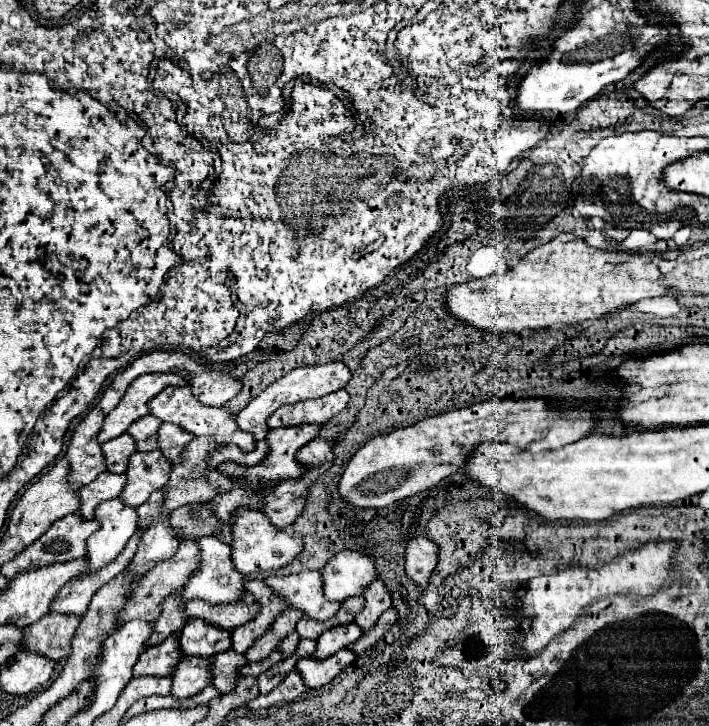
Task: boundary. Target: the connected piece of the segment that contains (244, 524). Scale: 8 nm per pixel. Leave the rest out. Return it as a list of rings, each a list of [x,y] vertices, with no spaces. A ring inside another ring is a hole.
[[[239,508],[233,512],[233,524],[231,524],[231,562],[237,572],[251,574],[251,572],[265,572],[265,570],[277,570],[285,564],[289,564],[301,550],[301,538],[291,536],[289,530],[277,530],[269,524],[269,518],[259,510]]]

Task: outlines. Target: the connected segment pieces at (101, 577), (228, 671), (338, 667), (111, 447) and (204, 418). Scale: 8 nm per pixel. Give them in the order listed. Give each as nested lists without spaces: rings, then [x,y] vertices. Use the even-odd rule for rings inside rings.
[[[135,532],[133,538],[129,538],[129,542],[125,544],[123,552],[109,562],[105,568],[91,572],[89,576],[85,576],[85,580],[73,580],[67,582],[59,594],[53,598],[49,612],[57,612],[57,614],[65,614],[65,616],[83,616],[85,608],[93,596],[93,592],[97,592],[97,588],[101,588],[103,584],[107,584],[111,578],[115,578],[117,574],[121,574],[127,566],[127,562],[133,558],[135,550],[137,550],[137,542],[139,542],[141,532]]]
[[[225,650],[225,652],[219,652],[217,656],[211,658],[211,686],[215,686],[221,694],[225,692],[231,692],[233,690],[233,684],[237,682],[237,668],[241,668],[247,660],[243,654],[237,654],[233,650]]]
[[[347,648],[339,650],[337,654],[325,658],[325,660],[313,660],[313,658],[301,658],[297,662],[297,672],[301,674],[303,682],[309,688],[321,688],[329,684],[347,664],[355,660],[355,654]]]
[[[121,434],[121,436],[101,444],[101,450],[105,456],[107,472],[111,472],[111,474],[123,474],[125,472],[125,460],[129,460],[129,456],[133,452],[137,452],[133,438],[129,438],[127,434]]]
[[[169,386],[169,388],[161,390],[155,398],[151,398],[147,406],[149,406],[149,414],[157,416],[161,422],[171,422],[171,424],[179,426],[181,430],[185,430],[197,438],[209,436],[219,446],[237,446],[237,448],[241,448],[241,452],[253,450],[253,436],[249,436],[247,432],[241,432],[237,428],[235,416],[229,414],[223,406],[221,408],[209,408],[209,406],[203,406],[201,402],[193,400],[189,386]]]

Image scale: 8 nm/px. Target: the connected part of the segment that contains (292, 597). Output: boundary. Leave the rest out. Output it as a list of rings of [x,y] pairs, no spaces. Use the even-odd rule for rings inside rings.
[[[299,572],[289,576],[269,576],[263,580],[277,598],[291,608],[303,610],[311,620],[331,618],[341,602],[329,602],[323,596],[321,572]]]

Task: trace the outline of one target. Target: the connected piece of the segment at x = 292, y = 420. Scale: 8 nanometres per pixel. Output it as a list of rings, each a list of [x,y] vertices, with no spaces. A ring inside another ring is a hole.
[[[345,390],[331,392],[329,396],[303,400],[297,404],[289,404],[279,408],[269,420],[269,428],[279,426],[301,426],[301,424],[325,424],[329,418],[333,418],[337,412],[341,412],[349,402],[349,394]]]

